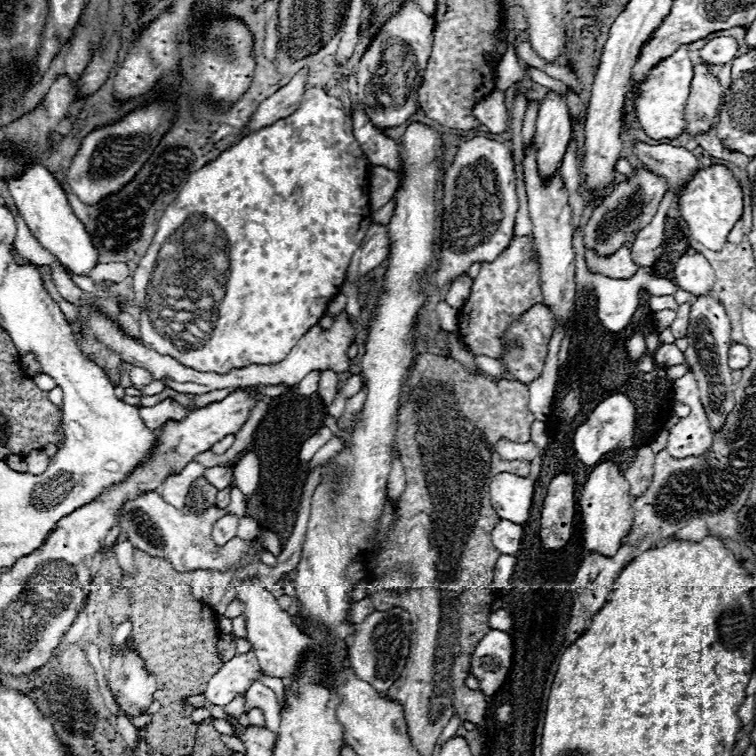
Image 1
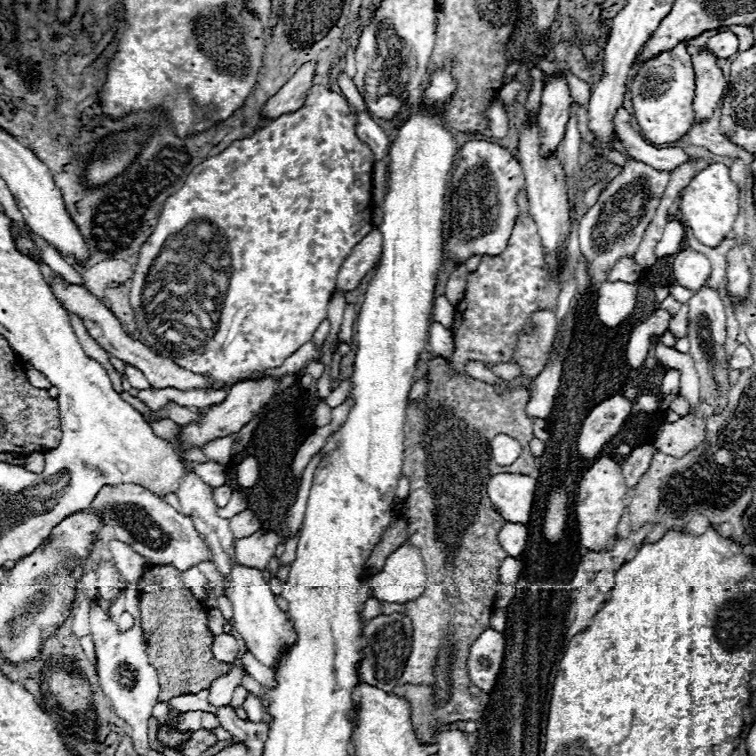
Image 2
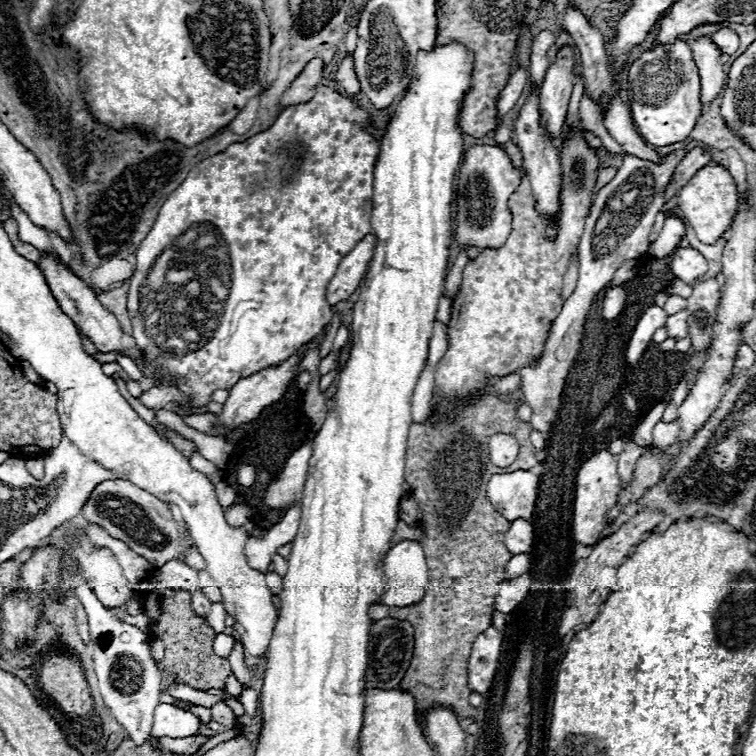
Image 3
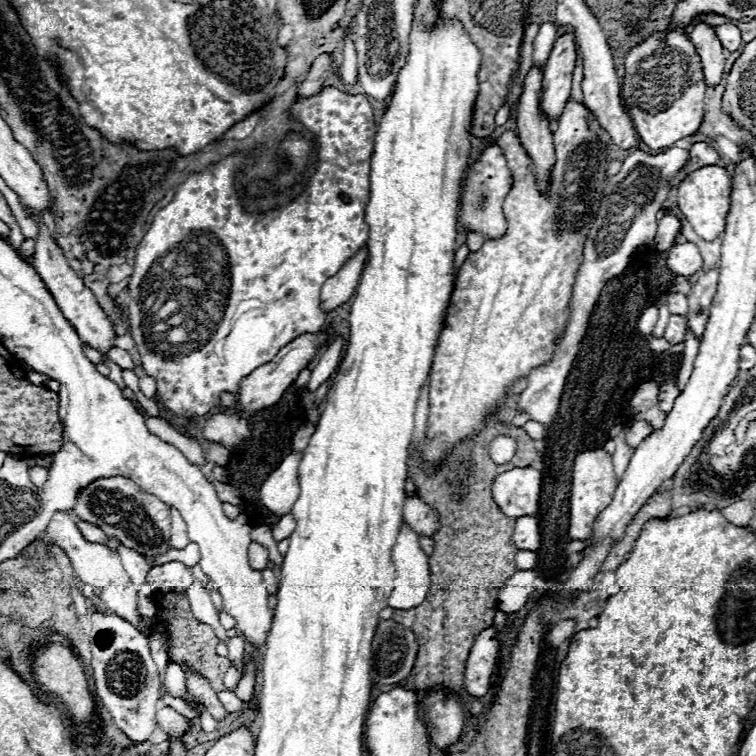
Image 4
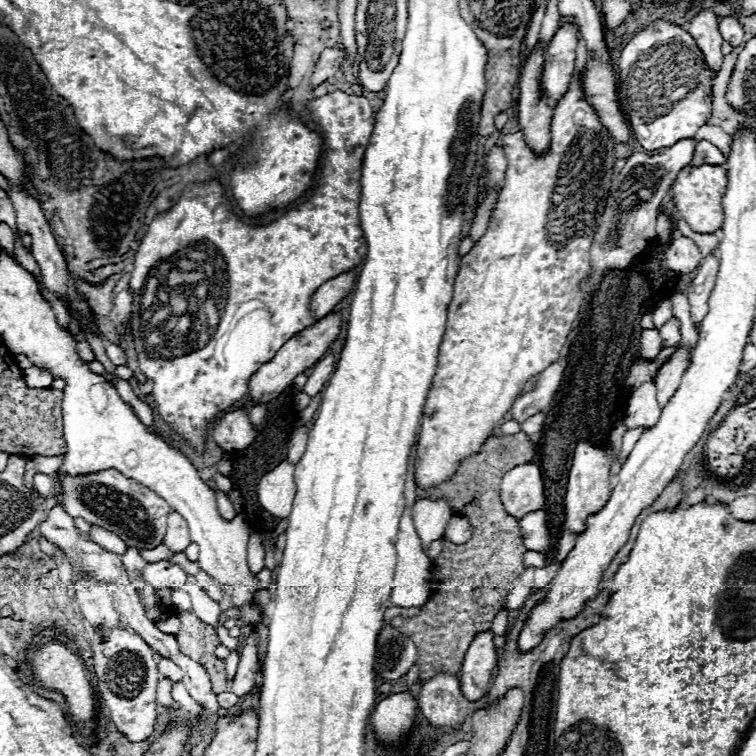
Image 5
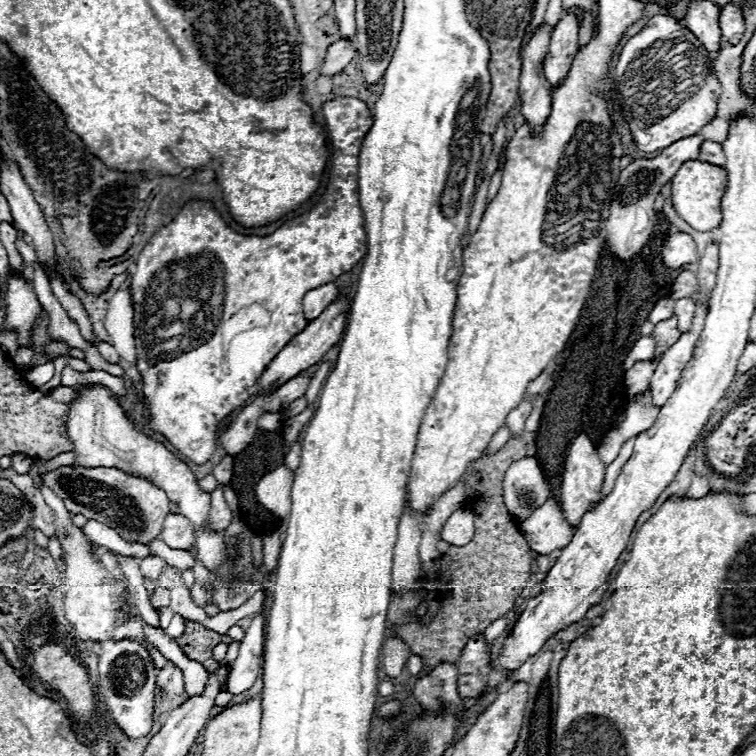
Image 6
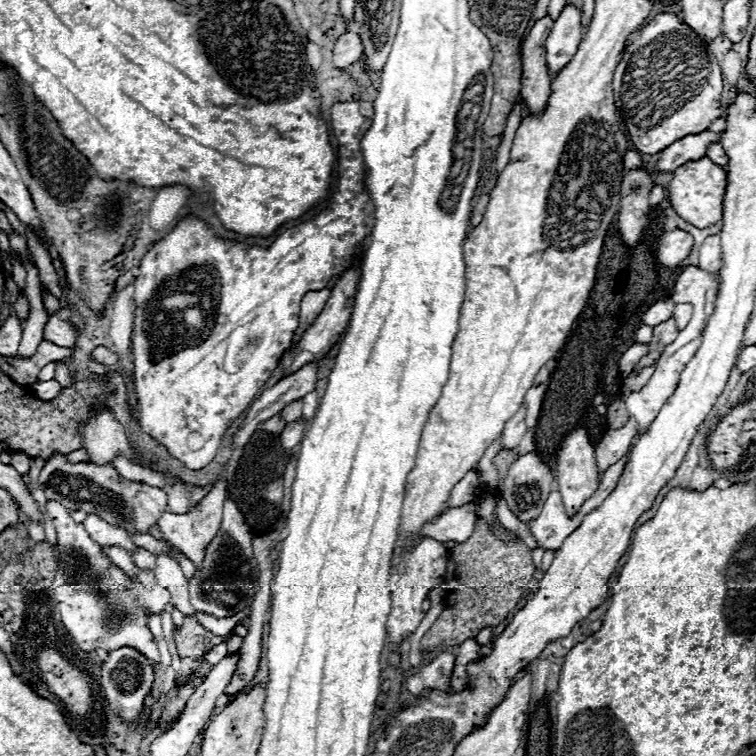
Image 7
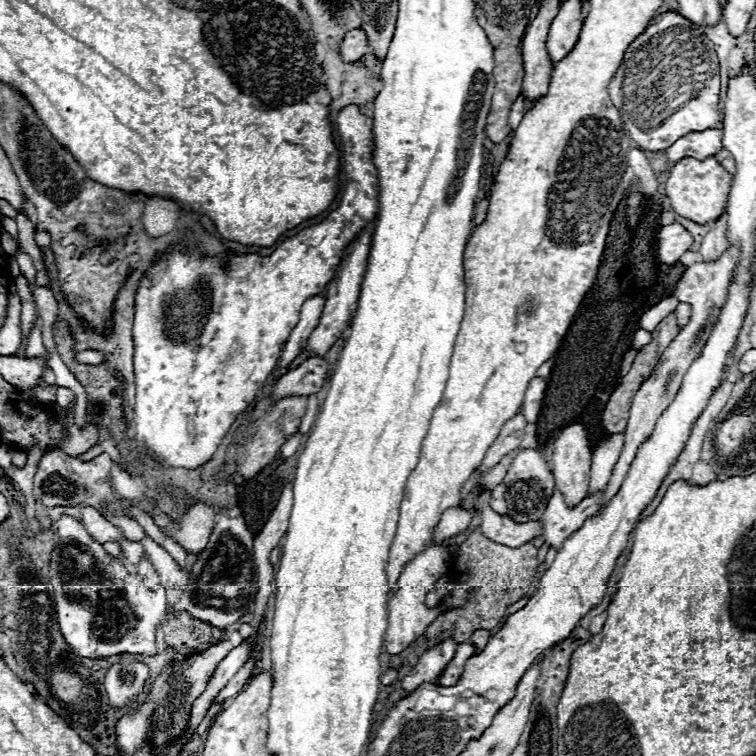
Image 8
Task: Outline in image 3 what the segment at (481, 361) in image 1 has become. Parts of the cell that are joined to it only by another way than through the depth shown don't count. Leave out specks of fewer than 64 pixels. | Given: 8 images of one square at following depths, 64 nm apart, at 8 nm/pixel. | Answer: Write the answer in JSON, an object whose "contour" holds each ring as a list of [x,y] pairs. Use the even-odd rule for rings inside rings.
{"contour":[[[674,150],[664,164],[656,166],[654,162],[640,160],[636,156],[624,156],[622,166],[616,176],[598,192],[588,218],[584,222],[584,232],[580,236],[580,276],[574,294],[566,300],[560,316],[554,320],[548,344],[544,348],[542,360],[536,368],[522,368],[514,374],[522,376],[522,394],[524,402],[534,408],[534,416],[530,424],[538,432],[548,432],[552,420],[556,418],[560,406],[560,394],[564,388],[564,378],[578,354],[582,326],[590,304],[596,294],[608,286],[616,268],[620,268],[626,260],[638,258],[648,250],[648,234],[652,230],[656,214],[662,210],[666,186],[674,174],[674,168],[684,158],[684,150]]]}

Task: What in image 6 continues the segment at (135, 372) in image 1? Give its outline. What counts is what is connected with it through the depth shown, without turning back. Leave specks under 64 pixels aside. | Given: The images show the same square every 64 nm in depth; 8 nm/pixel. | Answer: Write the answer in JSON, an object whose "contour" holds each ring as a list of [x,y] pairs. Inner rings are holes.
{"contour":[[[102,342],[102,344],[98,346],[98,352],[100,352],[100,354],[102,354],[102,358],[104,358],[106,362],[110,362],[110,364],[118,364],[118,362],[120,362],[120,356],[118,356],[118,352],[114,350],[114,346],[112,346],[112,344]]]}

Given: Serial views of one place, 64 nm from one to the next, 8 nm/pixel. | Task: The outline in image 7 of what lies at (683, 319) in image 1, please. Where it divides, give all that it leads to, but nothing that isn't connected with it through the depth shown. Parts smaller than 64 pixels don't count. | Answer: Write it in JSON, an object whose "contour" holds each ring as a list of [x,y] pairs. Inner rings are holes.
{"contour":[[[670,318],[670,320],[664,320],[660,322],[658,326],[654,326],[654,336],[652,336],[652,342],[650,342],[650,352],[636,364],[636,370],[644,368],[644,366],[652,366],[656,364],[656,360],[660,358],[662,350],[674,342],[674,338],[678,336],[678,328],[676,328],[676,320]]]}

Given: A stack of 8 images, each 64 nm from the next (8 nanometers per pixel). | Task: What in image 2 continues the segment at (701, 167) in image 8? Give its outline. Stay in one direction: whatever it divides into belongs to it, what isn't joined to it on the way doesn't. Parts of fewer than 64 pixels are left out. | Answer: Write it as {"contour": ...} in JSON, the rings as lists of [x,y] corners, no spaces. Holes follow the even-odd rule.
{"contour":[[[710,164],[708,168],[700,170],[680,194],[680,212],[696,240],[704,246],[716,248],[732,230],[732,224],[740,214],[740,188],[736,182],[732,182],[728,166]]]}

